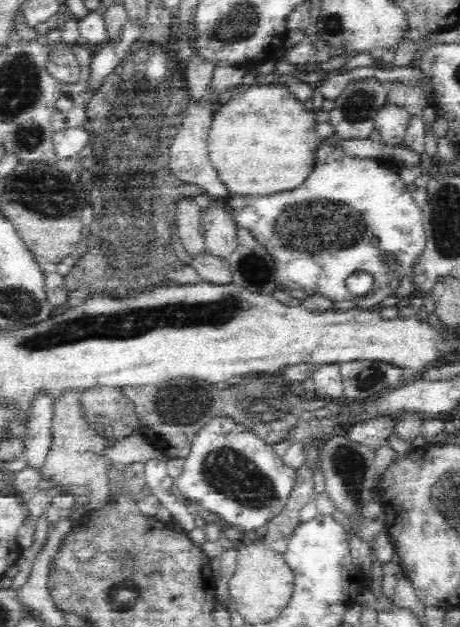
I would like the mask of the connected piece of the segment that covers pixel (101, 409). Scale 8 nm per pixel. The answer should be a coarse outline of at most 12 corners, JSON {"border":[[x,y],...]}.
{"border":[[119,388],[87,389],[87,426],[107,440],[140,427],[135,404]]}

